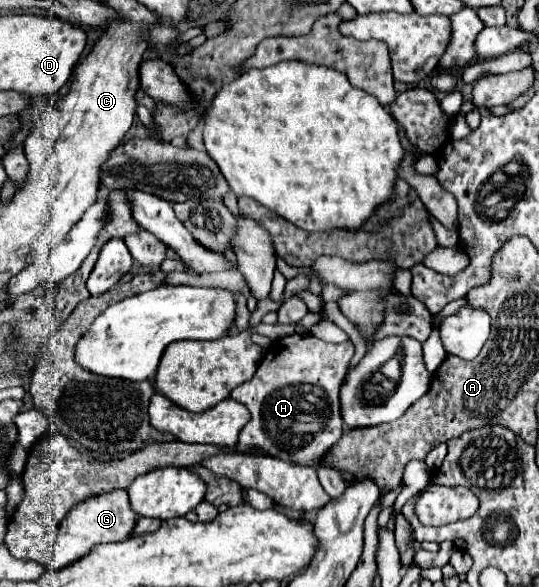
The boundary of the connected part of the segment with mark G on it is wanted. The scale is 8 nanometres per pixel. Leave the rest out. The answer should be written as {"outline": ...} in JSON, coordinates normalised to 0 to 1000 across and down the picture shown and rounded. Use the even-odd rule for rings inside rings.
{"outline":[[[228,833],[199,836],[191,843],[176,843],[169,850],[158,850],[154,857],[143,857],[113,891],[91,969],[124,966],[128,959],[135,959],[147,949],[154,949],[158,942],[165,942],[165,935],[180,925],[236,918],[250,898],[250,888],[254,888],[254,877],[247,874],[239,850],[236,850],[236,836],[228,836]]]}

